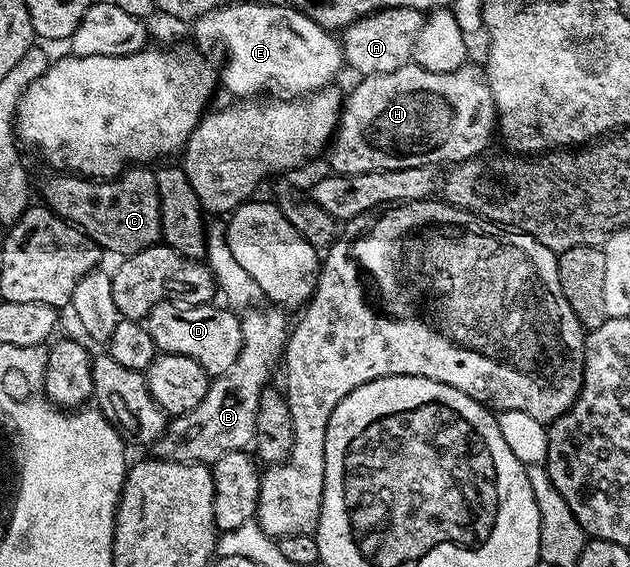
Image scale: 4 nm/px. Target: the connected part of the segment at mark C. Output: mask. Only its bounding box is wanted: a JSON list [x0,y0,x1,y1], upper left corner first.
[41,167,162,254]

